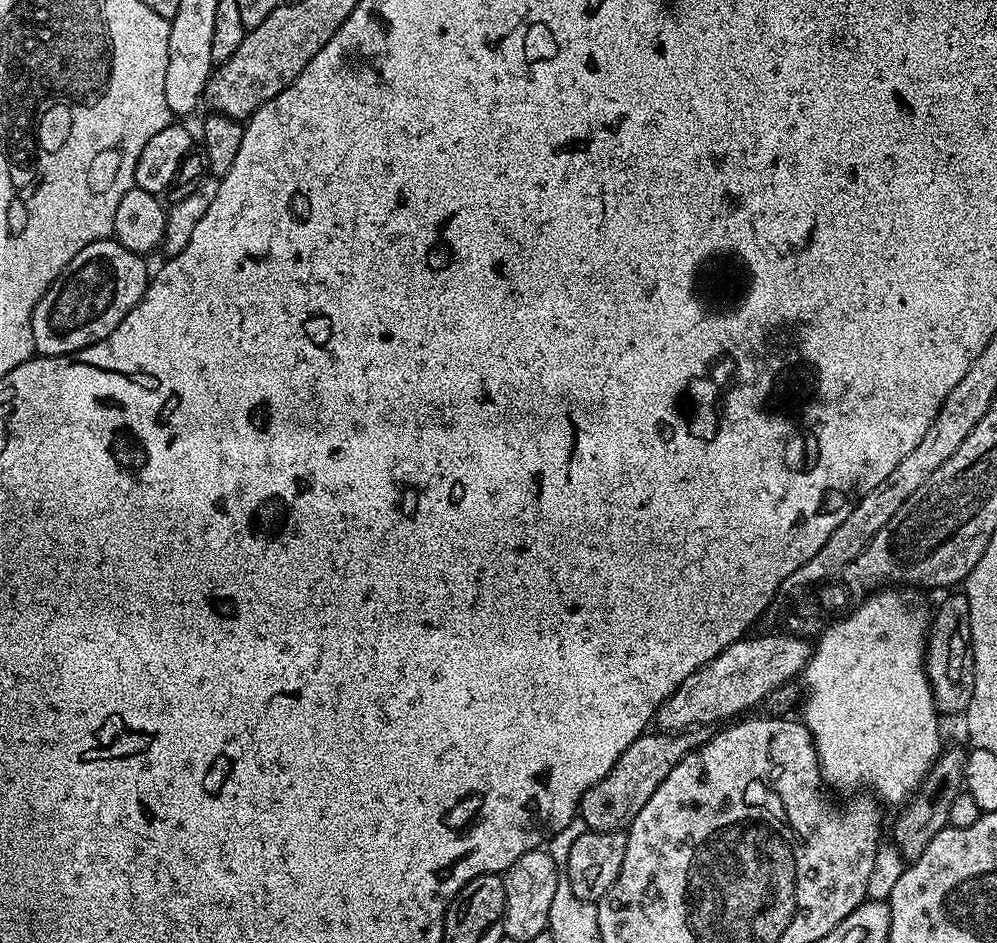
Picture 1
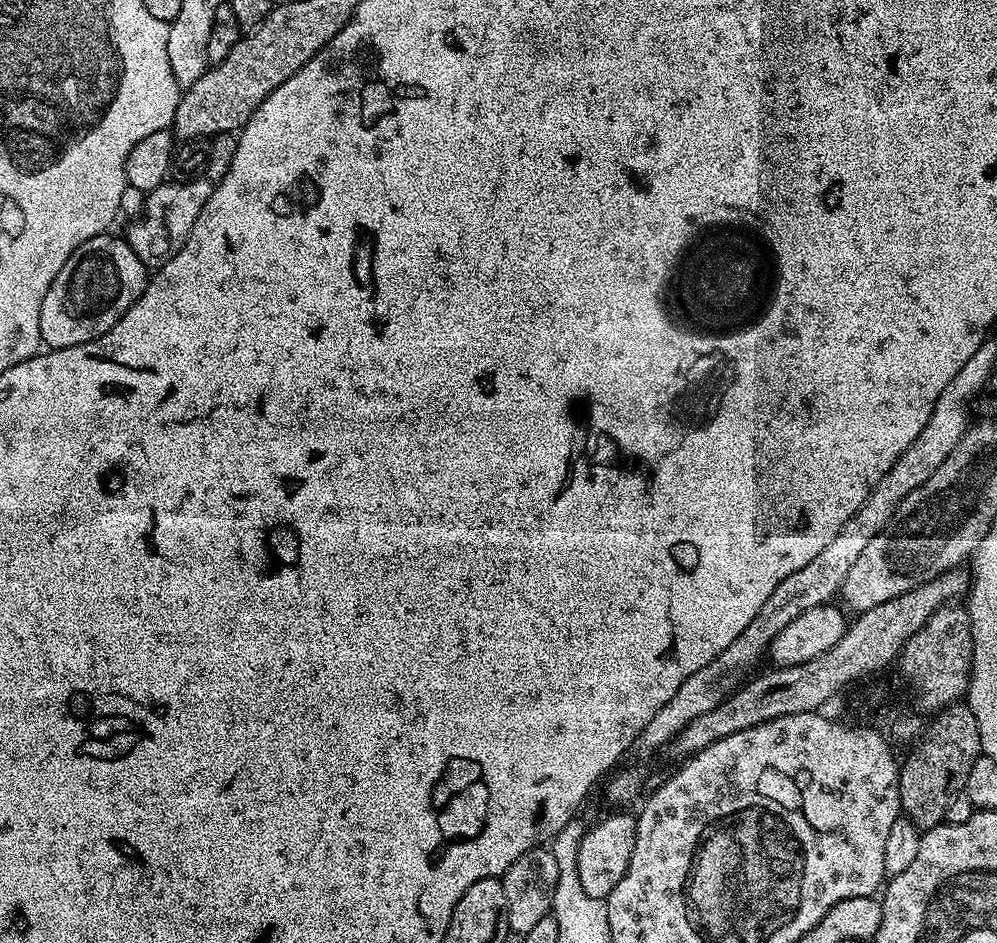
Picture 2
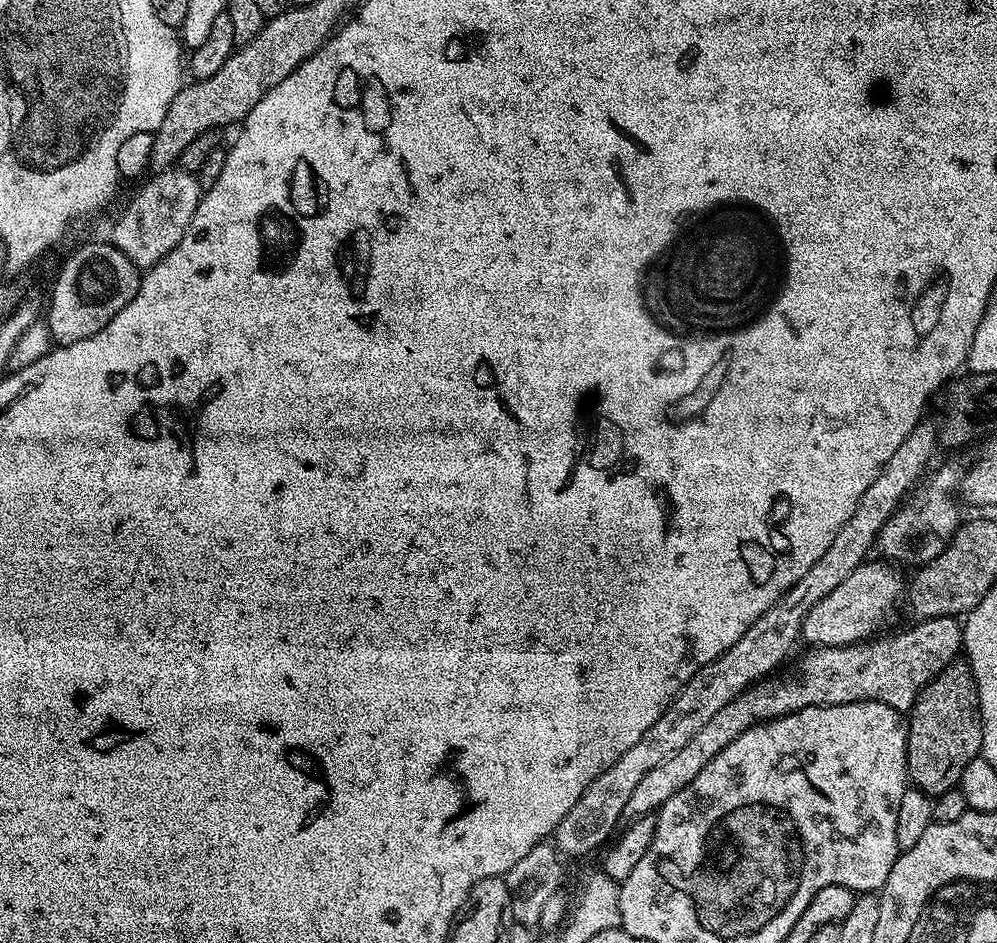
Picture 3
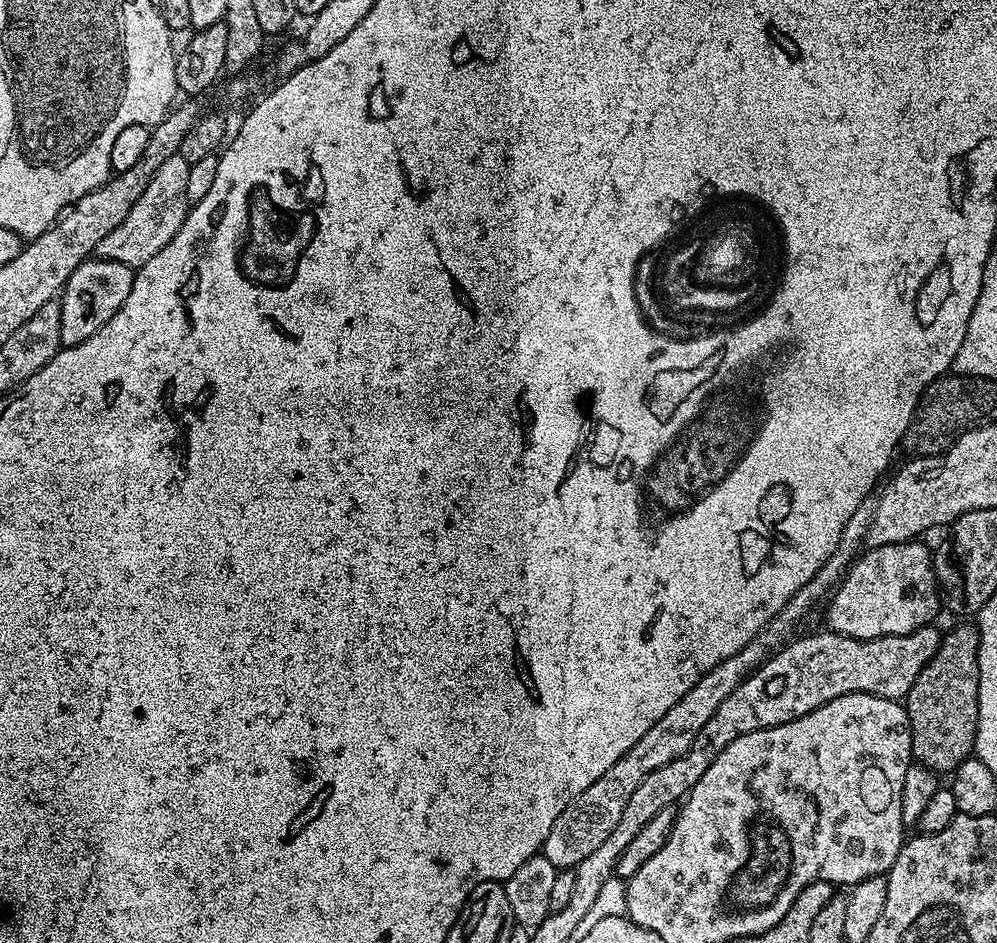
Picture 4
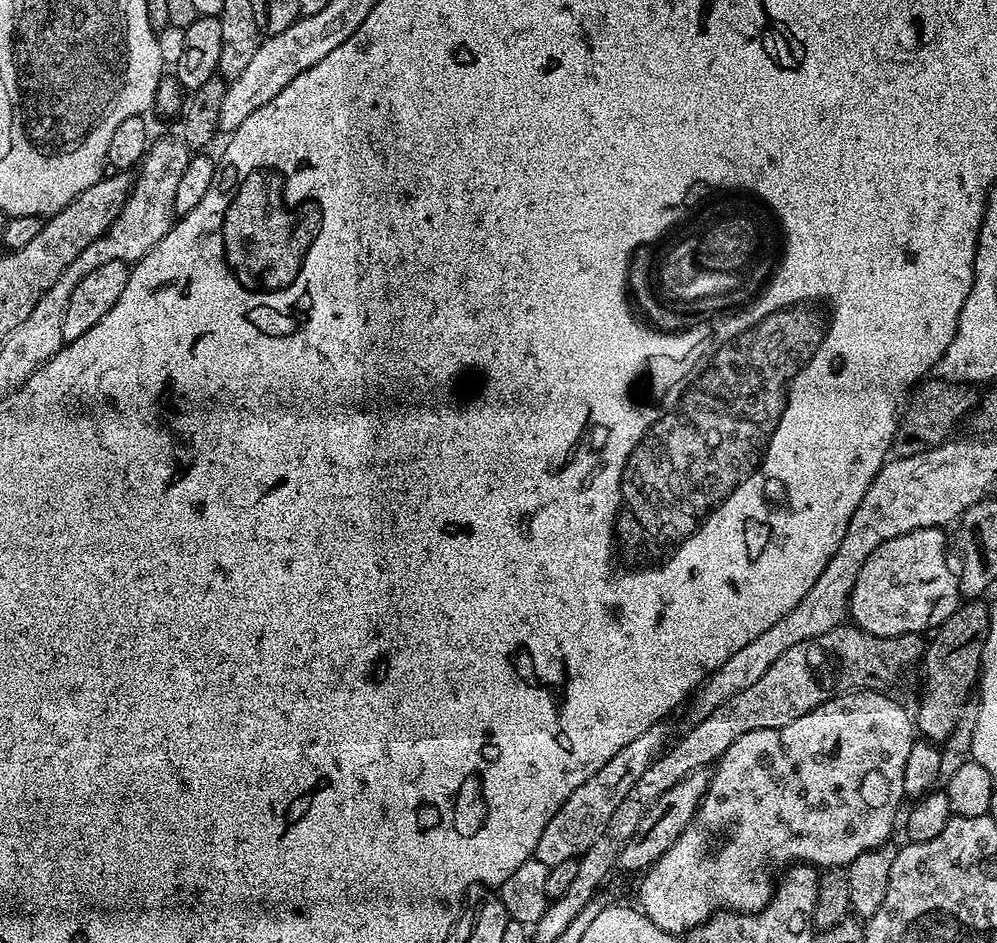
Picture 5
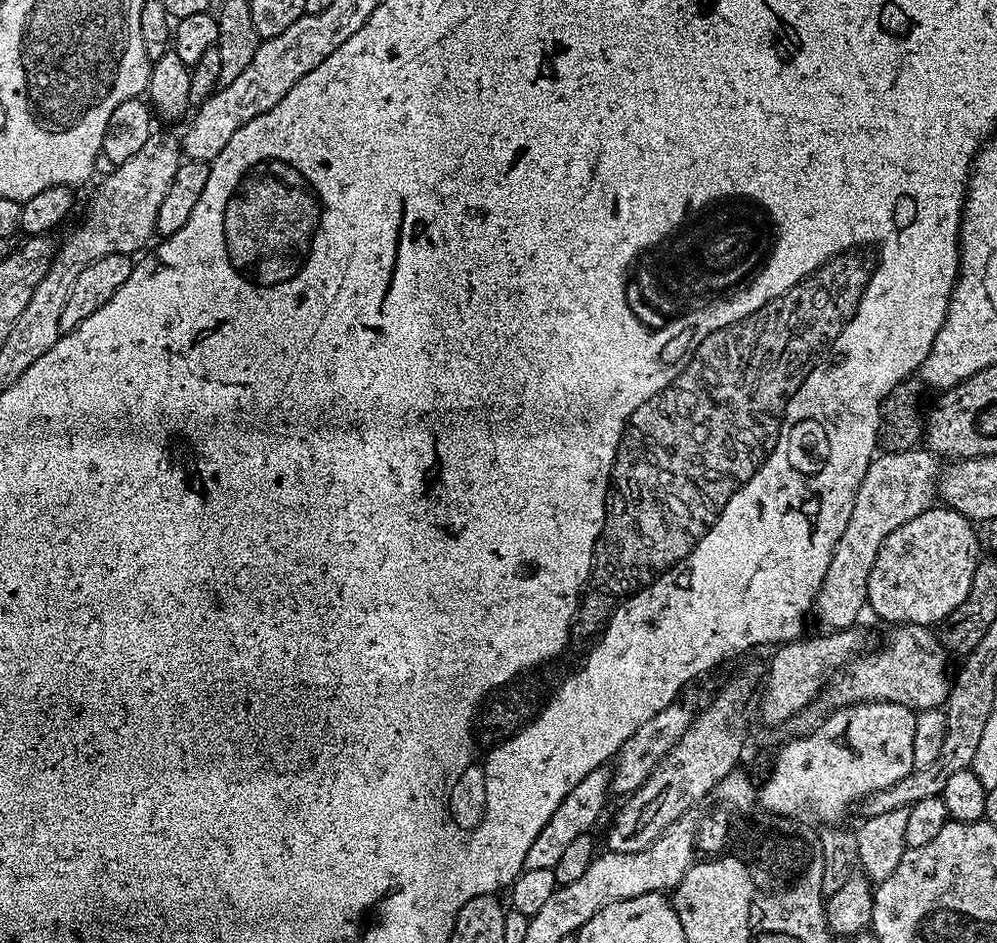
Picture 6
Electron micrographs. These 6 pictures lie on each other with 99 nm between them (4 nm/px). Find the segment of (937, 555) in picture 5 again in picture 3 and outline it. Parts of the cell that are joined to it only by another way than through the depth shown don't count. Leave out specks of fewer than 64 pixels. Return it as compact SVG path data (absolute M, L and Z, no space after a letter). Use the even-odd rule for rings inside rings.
M875 559L859 564L850 574L846 574L843 582L838 582L838 586L834 586L826 598L808 611L800 628L803 643L817 648L841 648L867 641L876 634L871 632L878 631L880 623L895 610L896 603L899 600L901 603L906 580L896 573L899 571L891 563Z

